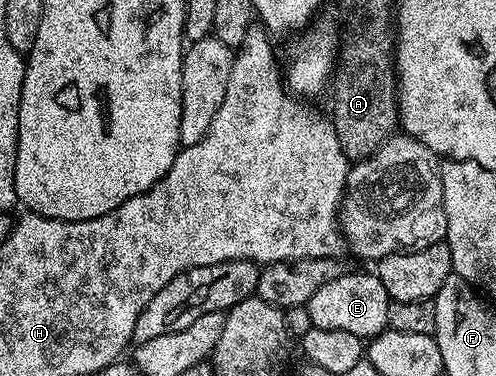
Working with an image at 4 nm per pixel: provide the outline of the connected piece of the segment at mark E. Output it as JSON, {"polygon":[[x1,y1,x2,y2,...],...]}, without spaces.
{"polygon":[[350,270,344,275,335,277,335,281,327,281,312,295,307,305,311,313,314,327,319,329,343,329,347,333,355,333,363,341,370,341,383,334,389,327,390,298,387,289,383,289,383,281,375,273,369,275,365,271]]}

